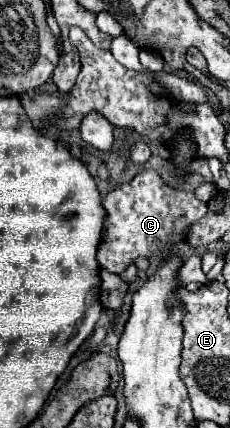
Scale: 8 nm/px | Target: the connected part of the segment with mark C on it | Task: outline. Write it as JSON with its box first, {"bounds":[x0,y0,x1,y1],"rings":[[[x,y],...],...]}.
{"bounds":[98,172,206,274],"rings":[[[152,172],[152,178],[136,176],[126,184],[118,184],[106,194],[104,208],[108,212],[108,236],[98,248],[98,262],[114,274],[120,274],[138,256],[168,254],[180,242],[182,232],[206,214],[206,202],[192,196],[192,192],[170,188],[156,172]]]}

